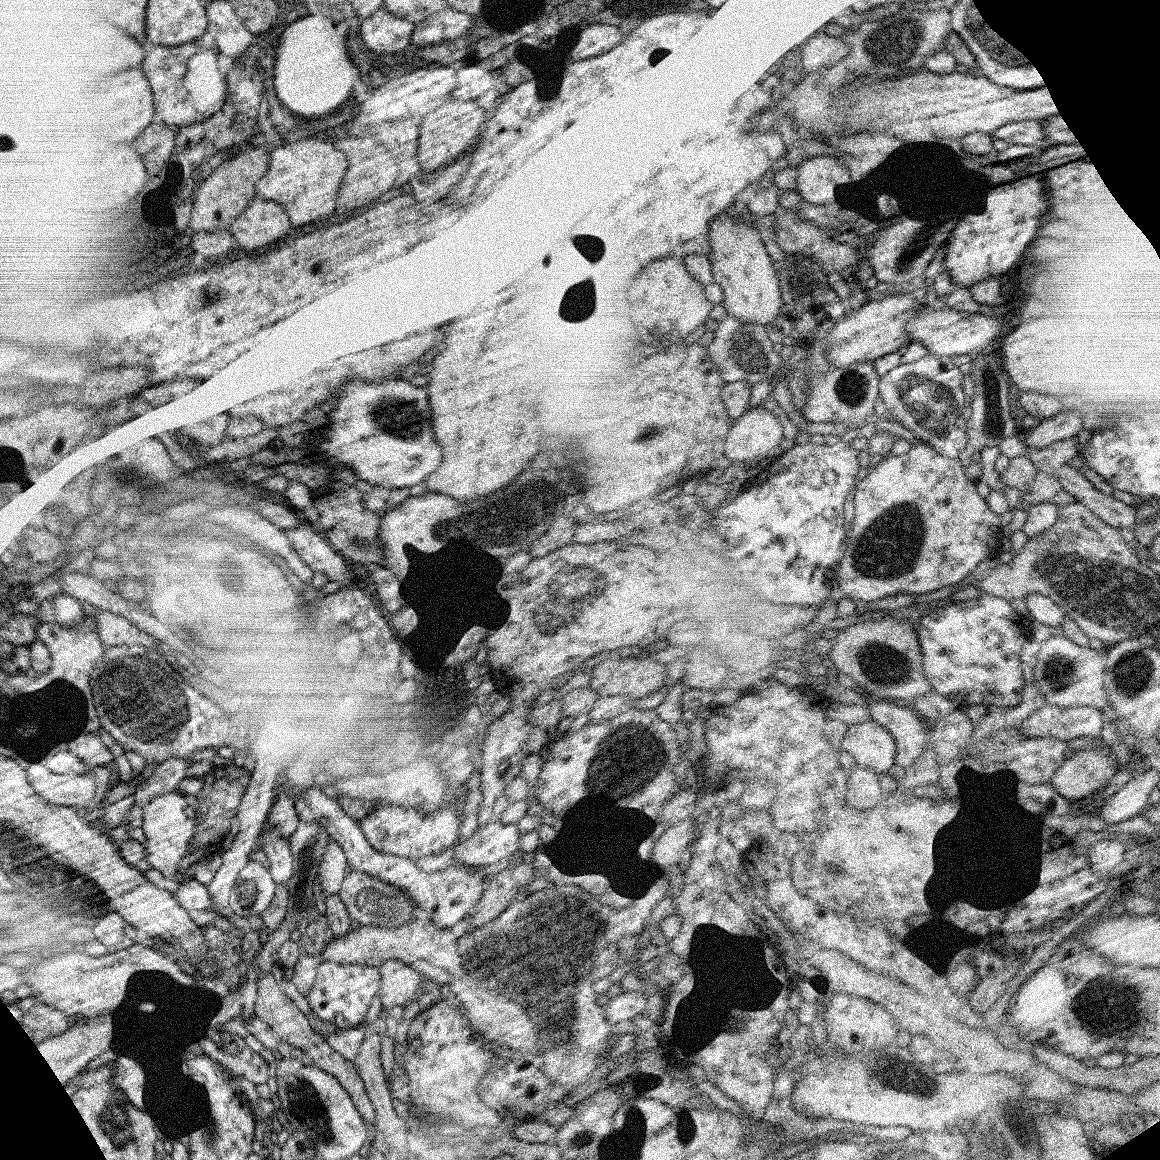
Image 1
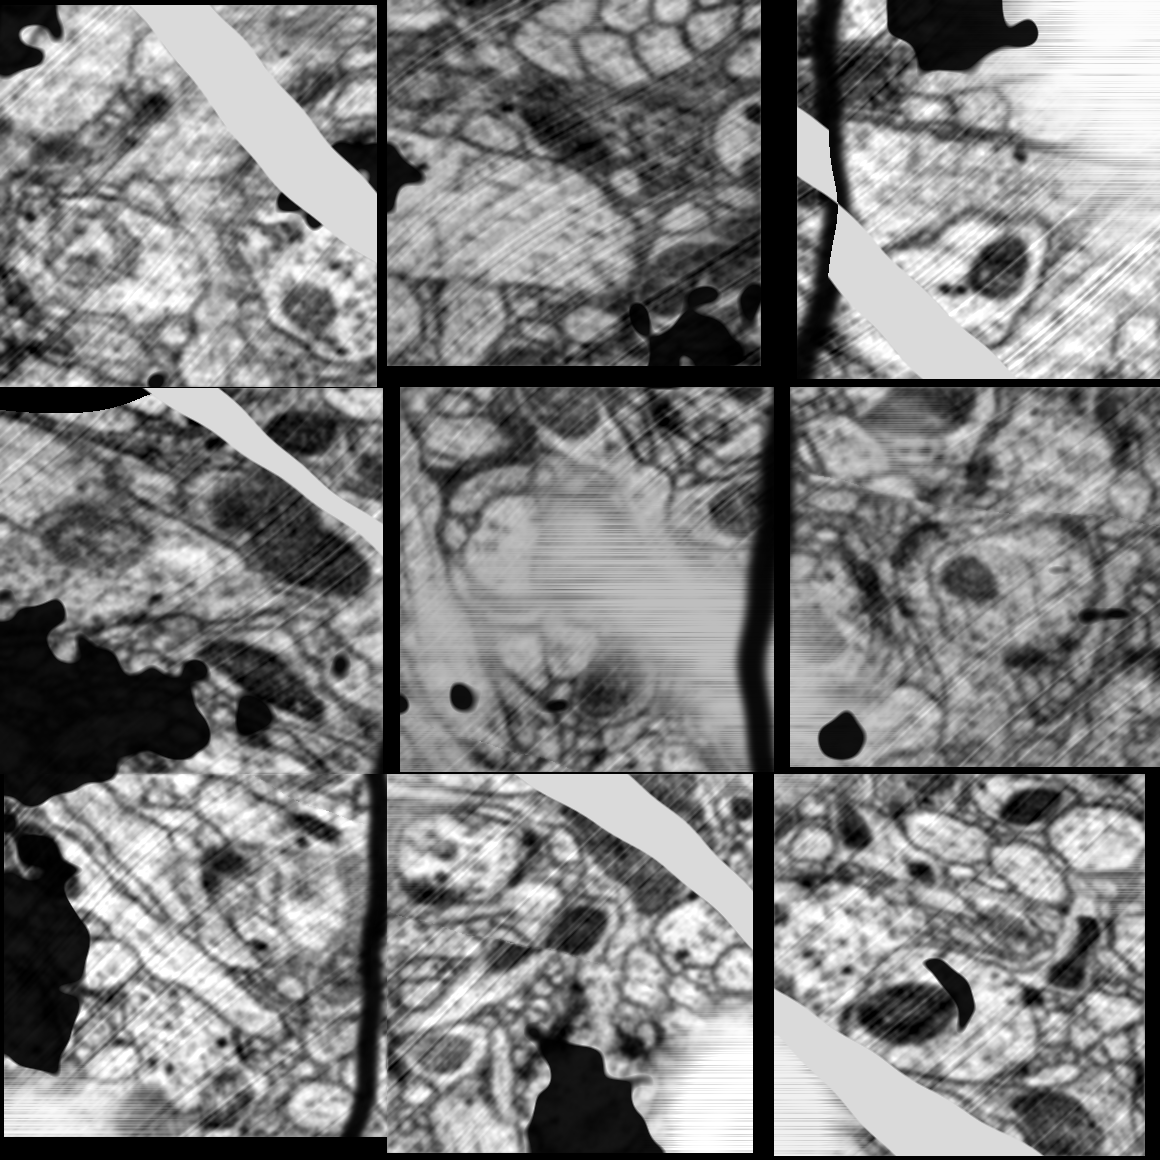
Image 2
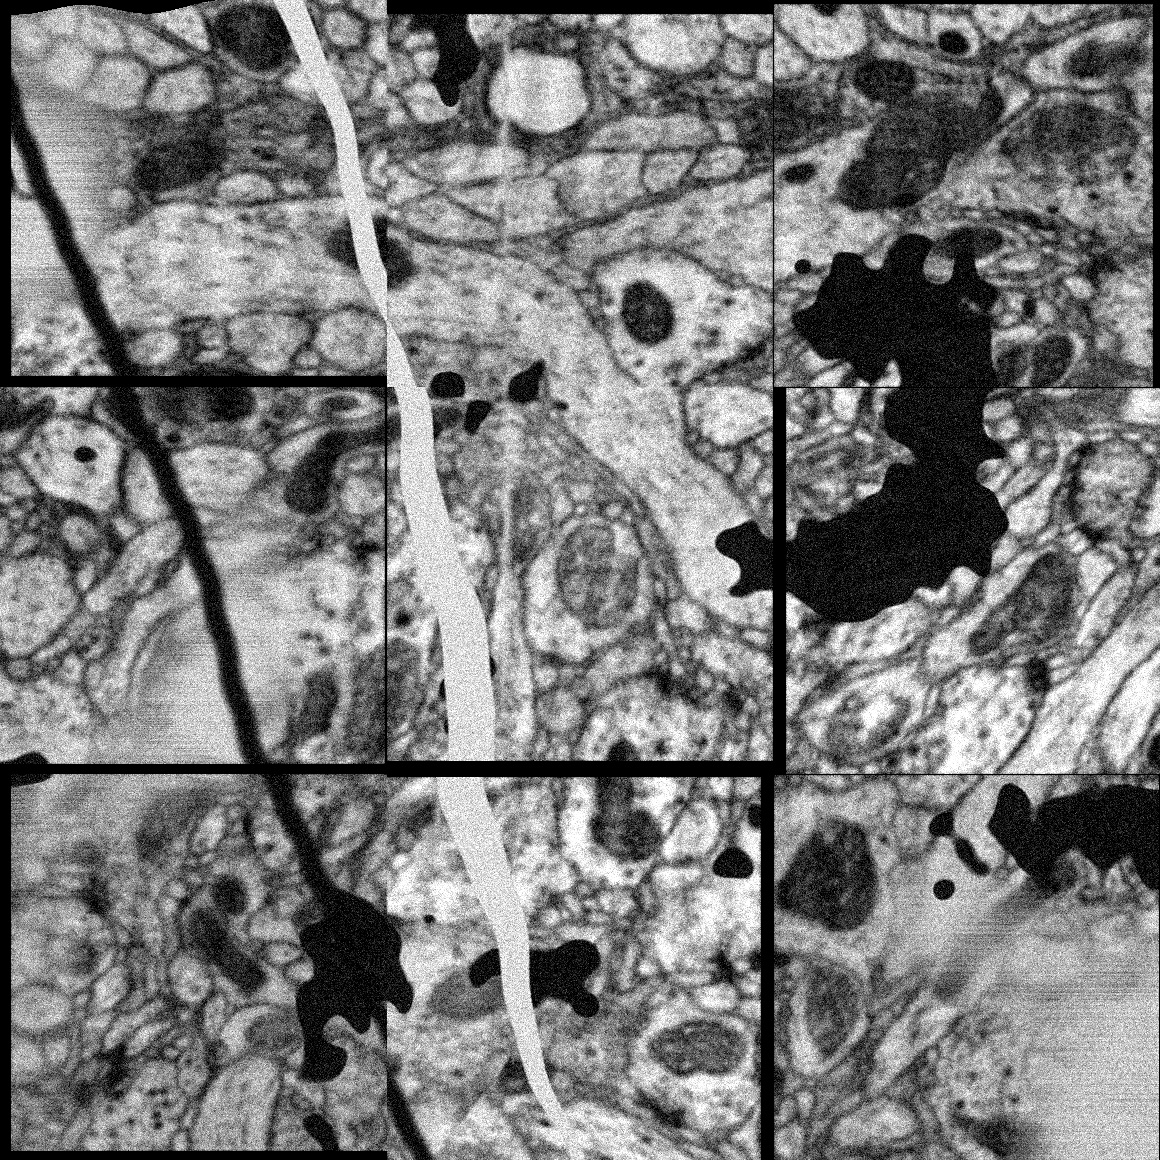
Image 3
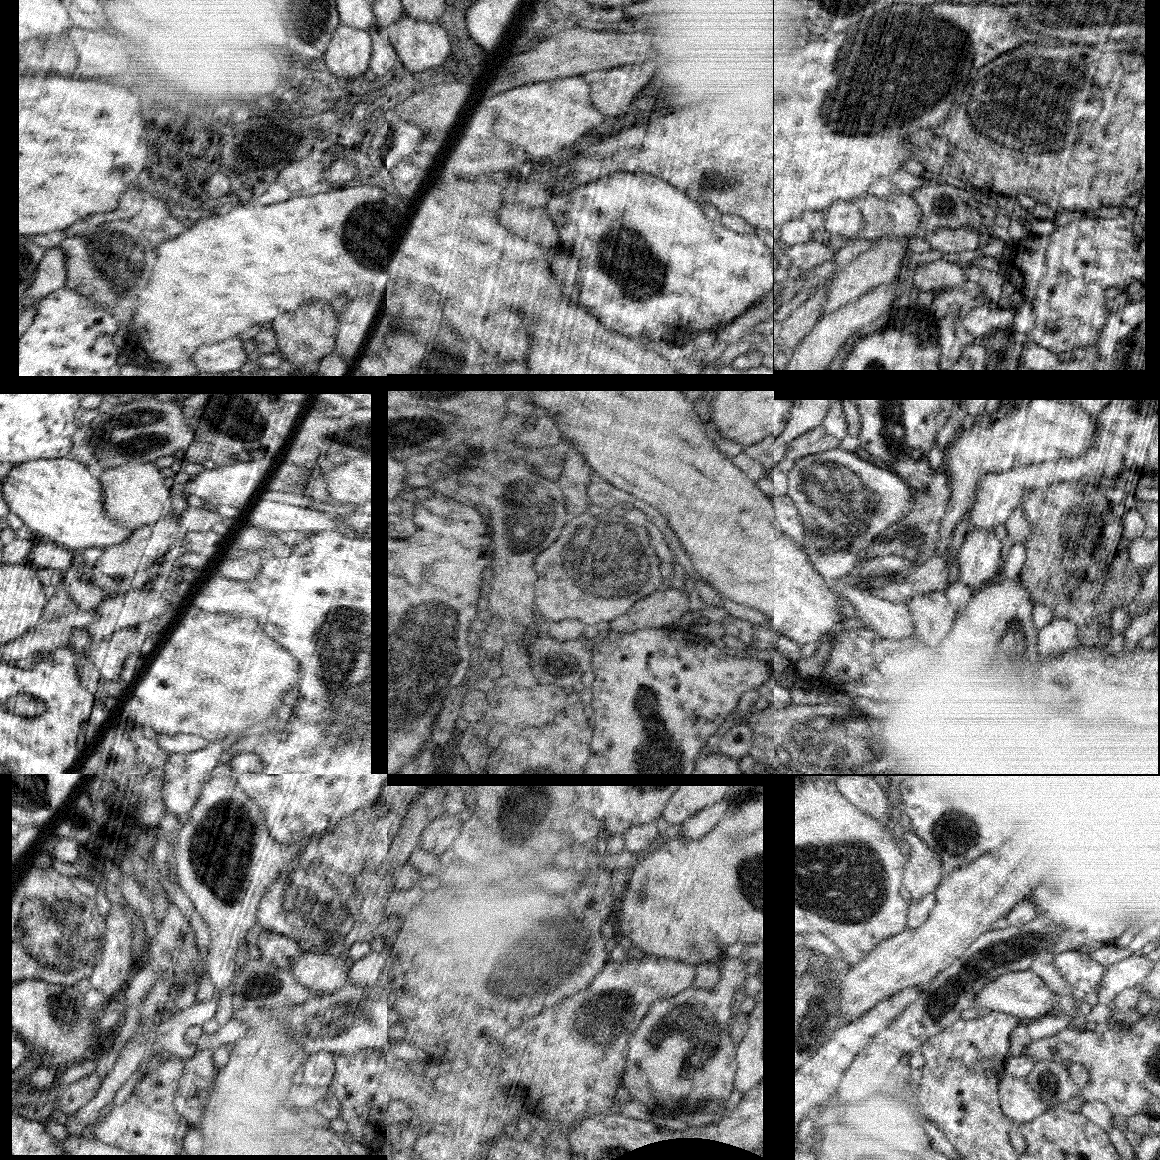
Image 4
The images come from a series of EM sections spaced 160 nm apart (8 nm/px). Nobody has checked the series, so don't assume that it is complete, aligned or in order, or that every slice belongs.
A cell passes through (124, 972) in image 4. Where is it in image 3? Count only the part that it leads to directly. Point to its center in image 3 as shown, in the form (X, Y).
(107, 991)

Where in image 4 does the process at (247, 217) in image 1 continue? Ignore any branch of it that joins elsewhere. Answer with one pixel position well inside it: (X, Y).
(615, 89)

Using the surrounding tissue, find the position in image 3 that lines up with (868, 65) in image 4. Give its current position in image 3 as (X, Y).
(900, 141)

